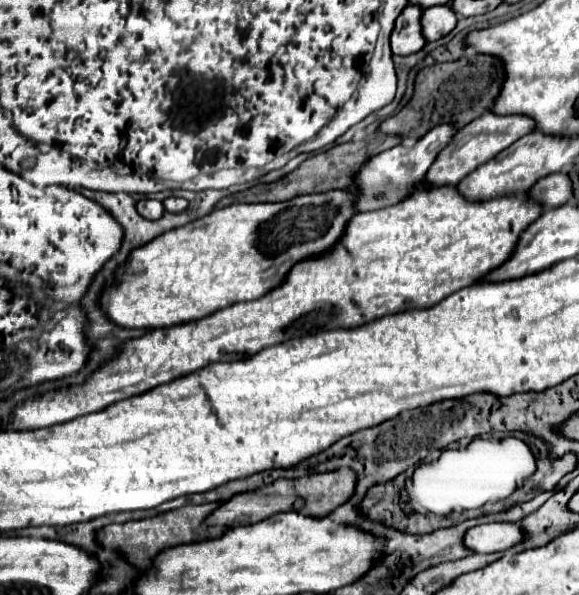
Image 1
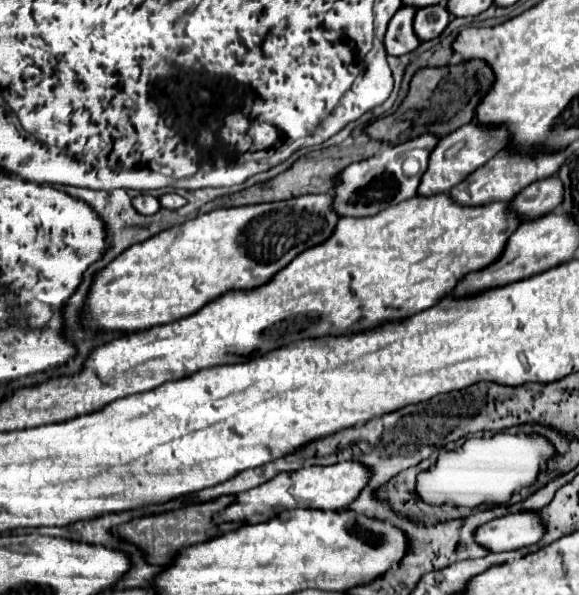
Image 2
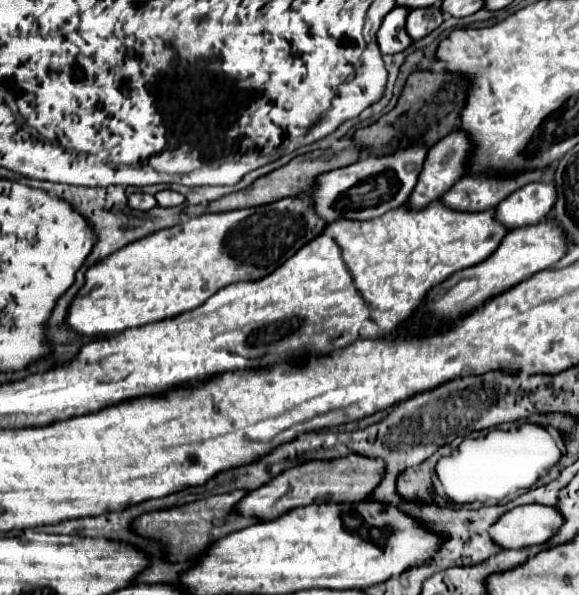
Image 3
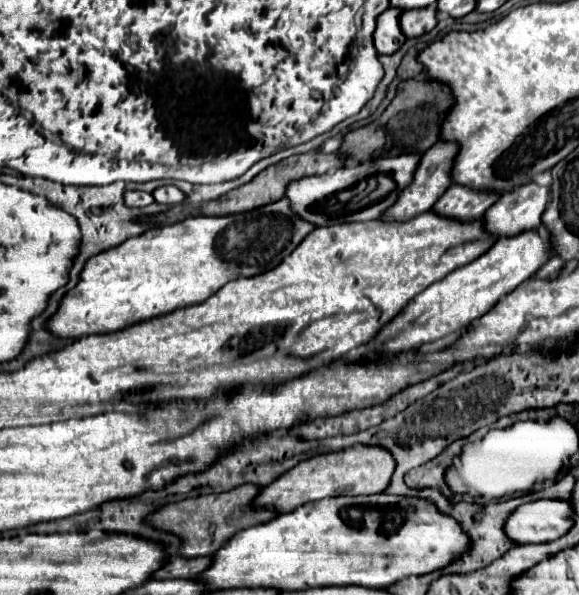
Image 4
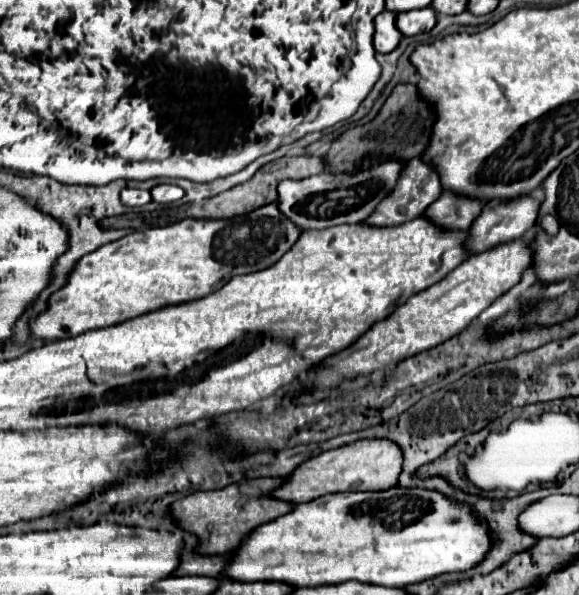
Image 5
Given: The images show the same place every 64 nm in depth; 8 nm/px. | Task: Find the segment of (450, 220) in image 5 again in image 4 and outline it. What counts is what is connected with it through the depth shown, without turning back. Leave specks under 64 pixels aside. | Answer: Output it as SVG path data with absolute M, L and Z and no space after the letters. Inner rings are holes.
M452 184L432 210L458 220L474 220L484 216L484 212L498 198L500 196L496 196L496 192L472 192L472 188L460 188L460 184Z

